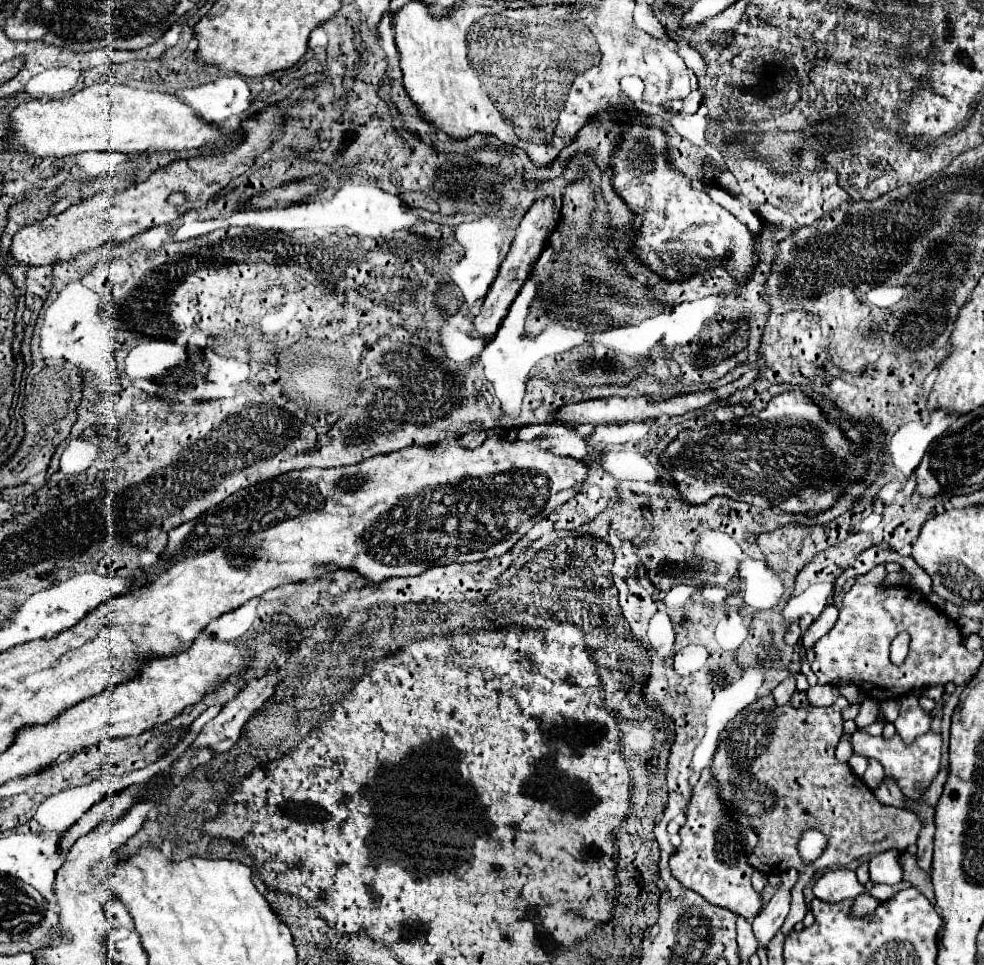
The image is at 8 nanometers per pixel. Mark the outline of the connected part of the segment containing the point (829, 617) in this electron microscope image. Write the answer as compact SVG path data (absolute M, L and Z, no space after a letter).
M831 605L831 607L825 607L823 609L823 613L809 625L809 629L807 629L807 633L801 637L801 645L803 645L803 649L805 651L809 651L833 625L835 625L835 621L837 621L837 617L839 617L839 609L835 607L835 605Z

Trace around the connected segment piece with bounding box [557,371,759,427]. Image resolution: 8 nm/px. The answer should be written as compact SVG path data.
M747 371L747 375L743 375L739 381L725 385L721 389L713 389L713 391L703 391L703 393L689 393L689 395L679 395L667 401L649 401L647 397L629 397L629 399L621 399L621 397L609 397L609 399L591 399L591 401L581 401L581 403L571 403L561 407L561 411L557 411L557 419L563 421L563 425L569 427L577 427L577 425L611 425L611 423L627 423L627 421L649 421L649 419L657 419L661 415L683 415L687 411L695 411L701 409L709 403L715 403L717 399L727 397L729 393L747 387L759 371Z

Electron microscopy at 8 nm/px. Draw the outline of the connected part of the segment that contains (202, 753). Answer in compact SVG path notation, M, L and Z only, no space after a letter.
M199 747L199 749L195 751L193 759L191 759L191 767L195 769L197 765L201 765L201 763L207 763L209 759L213 759L213 755L215 755L215 751L211 751L211 747Z

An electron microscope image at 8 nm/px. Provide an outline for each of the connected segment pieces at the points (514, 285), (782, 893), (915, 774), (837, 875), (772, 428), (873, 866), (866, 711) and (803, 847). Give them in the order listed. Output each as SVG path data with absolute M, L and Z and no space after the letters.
M545 199L545 201L535 201L533 207L527 211L527 215L523 217L519 229L517 229L517 235L515 235L515 241L511 245L511 251L507 255L507 259L503 261L501 269L499 269L499 275L495 279L495 283L491 285L489 293L485 295L485 301L481 305L481 313L473 319L473 325L475 325L475 331L481 339L491 339L497 329L499 329L499 323L503 321L503 317L507 315L513 299L517 297L521 285L525 283L527 275L529 275L529 269L535 261L535 257L539 255L547 235L549 235L549 227L555 225L557 219L555 219L555 209L553 209L553 201L551 199Z
M789 869L781 875L781 885L777 889L777 893L773 895L773 899L769 901L769 905L751 921L753 925L753 933L759 939L759 943L767 945L771 941L771 937L781 929L787 913L789 913L789 903L791 903L791 889L799 879L799 871L797 869Z
M855 731L851 737L851 743L853 743L855 753L871 757L871 759L877 759L883 765L883 769L885 769L885 777L893 779L907 799L915 799L917 801L923 795L923 791L931 785L935 775L939 773L941 735L935 733L935 731L927 731L925 735L919 735L915 739L915 743L911 743L911 745L905 745L897 733L891 739L885 739L883 735L881 737L873 737L873 735L867 735L863 731Z
M829 869L813 885L817 899L827 903L837 903L843 899L855 899L861 893L867 893L865 885L857 881L857 875L851 869Z
M785 391L785 393L779 393L775 395L769 405L759 413L759 415L749 415L749 417L743 417L743 419L737 419L737 421L725 421L725 423L713 423L713 425L707 425L703 429L683 429L669 445L667 449L663 449L659 453L659 463L663 465L665 473L667 473L667 479L673 481L677 485L677 491L681 495L681 501L689 503L689 505L703 505L707 503L709 499L717 497L717 495L723 495L723 497L731 497L735 501L743 501L743 503L749 503L753 507L759 507L759 509L781 509L783 513L823 513L827 509L831 509L837 499L845 493L845 489L855 483L855 481L863 481L867 469L869 469L869 457L867 457L867 445L869 445L869 439L863 439L863 441L851 441L845 437L843 429L839 425L835 425L833 421L827 419L827 413L817 405L813 403L813 399L809 399L805 393L801 391Z
M889 849L885 853L875 855L869 861L869 871L871 871L871 881L873 883L887 883L895 885L903 879L903 867L899 863L899 849Z
M865 699L865 701L861 703L861 711L859 711L859 715L855 717L857 727L867 727L867 725L875 723L875 719L877 719L877 711L879 711L877 701L873 701L873 699Z
M807 829L803 831L799 843L797 843L797 851L799 857L805 865L811 865L813 861L819 859L819 855L825 851L827 847L827 837L819 831L819 829Z

